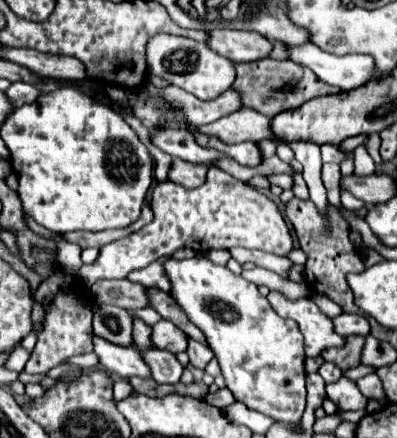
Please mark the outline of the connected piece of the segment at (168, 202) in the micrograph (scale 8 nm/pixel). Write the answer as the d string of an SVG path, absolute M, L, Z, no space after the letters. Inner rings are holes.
M215 165L209 167L207 181L195 189L179 187L169 179L157 183L153 189L151 209L155 219L149 225L125 239L101 247L99 259L93 265L83 265L79 269L79 277L87 285L93 285L97 279L123 279L129 271L141 269L163 255L173 255L189 243L203 243L203 253L211 249L229 251L233 247L245 247L287 257L293 251L293 237L277 203L263 191L253 189Z

